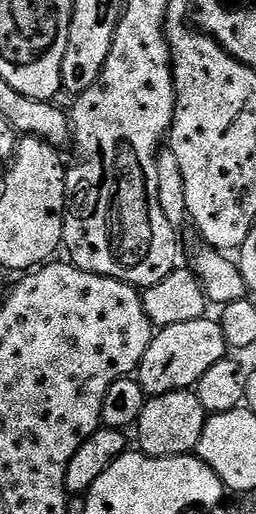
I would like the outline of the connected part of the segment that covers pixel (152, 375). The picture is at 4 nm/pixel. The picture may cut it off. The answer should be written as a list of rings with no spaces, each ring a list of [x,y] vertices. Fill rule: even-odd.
[[[205,317],[194,321],[182,321],[182,325],[161,327],[152,336],[152,343],[146,349],[138,368],[138,382],[145,396],[165,395],[171,391],[187,391],[195,388],[196,382],[210,369],[210,365],[218,365],[229,354],[230,348],[222,333],[219,322],[215,318]]]

